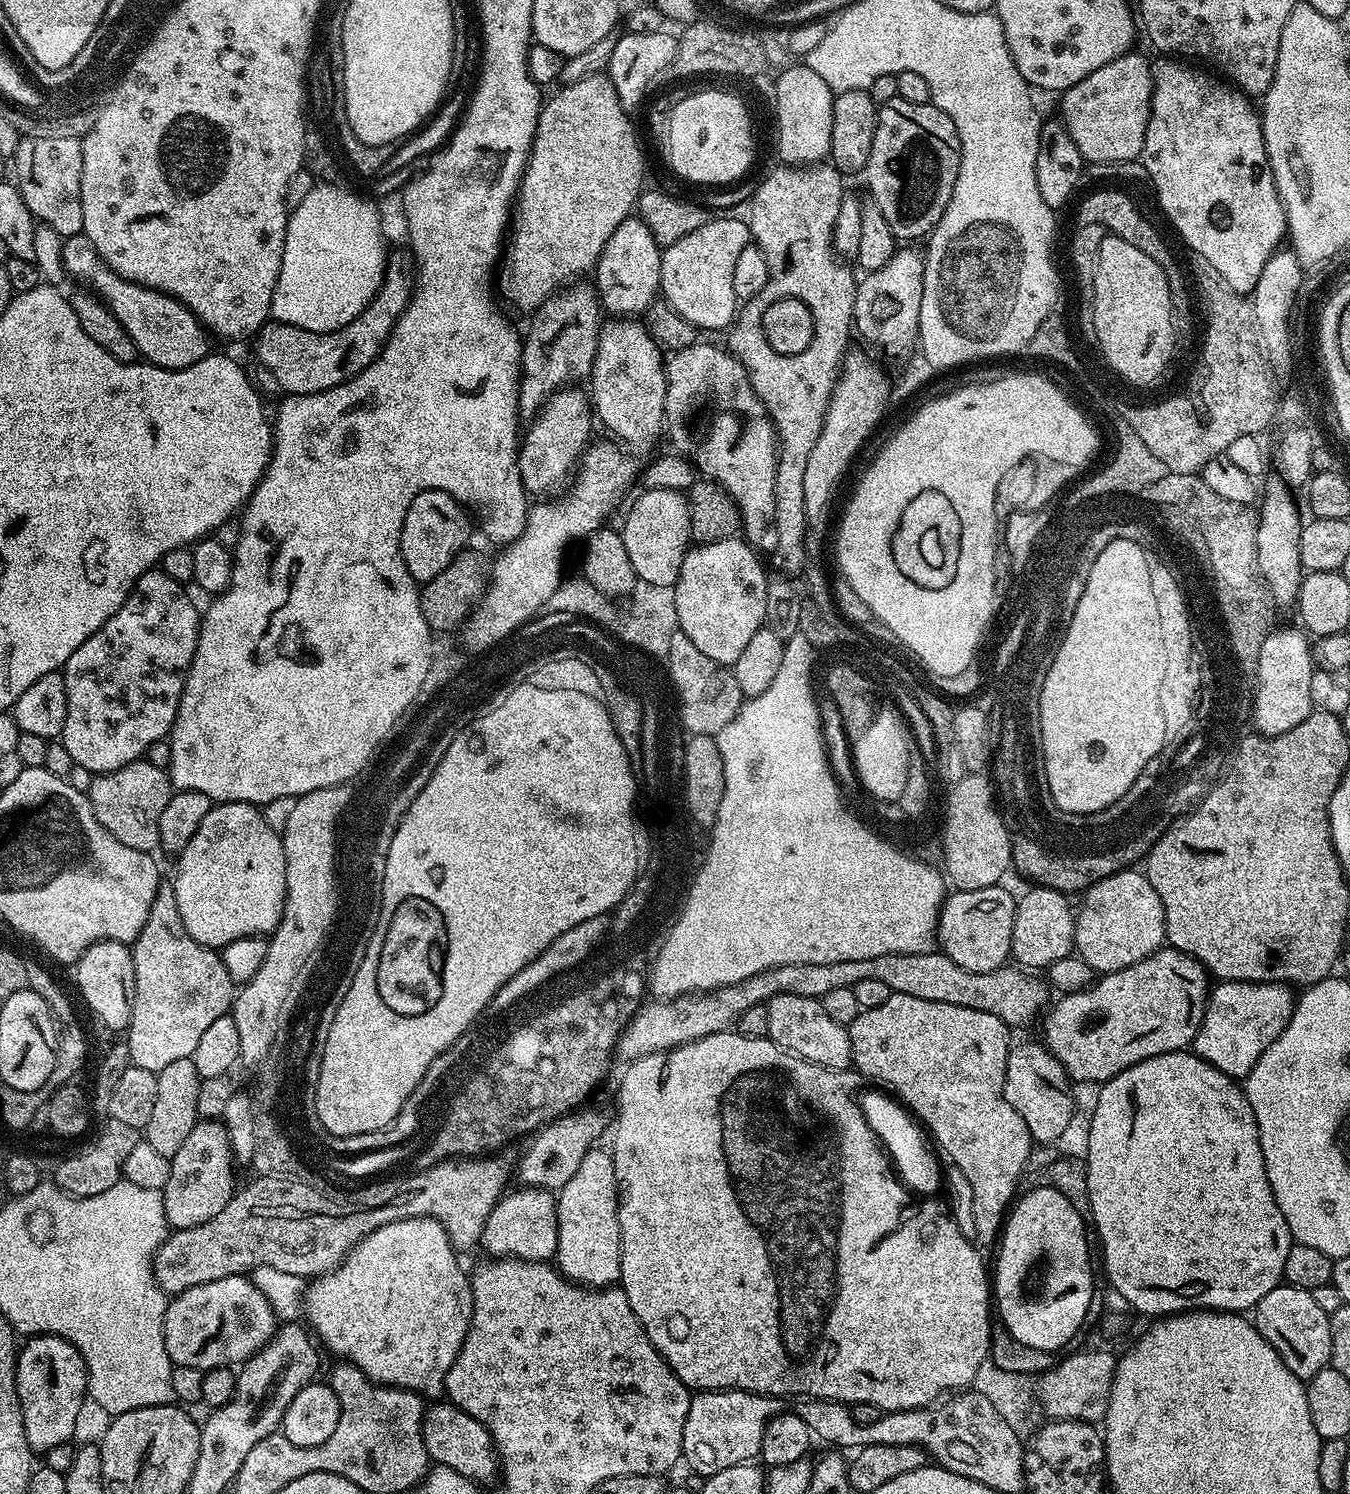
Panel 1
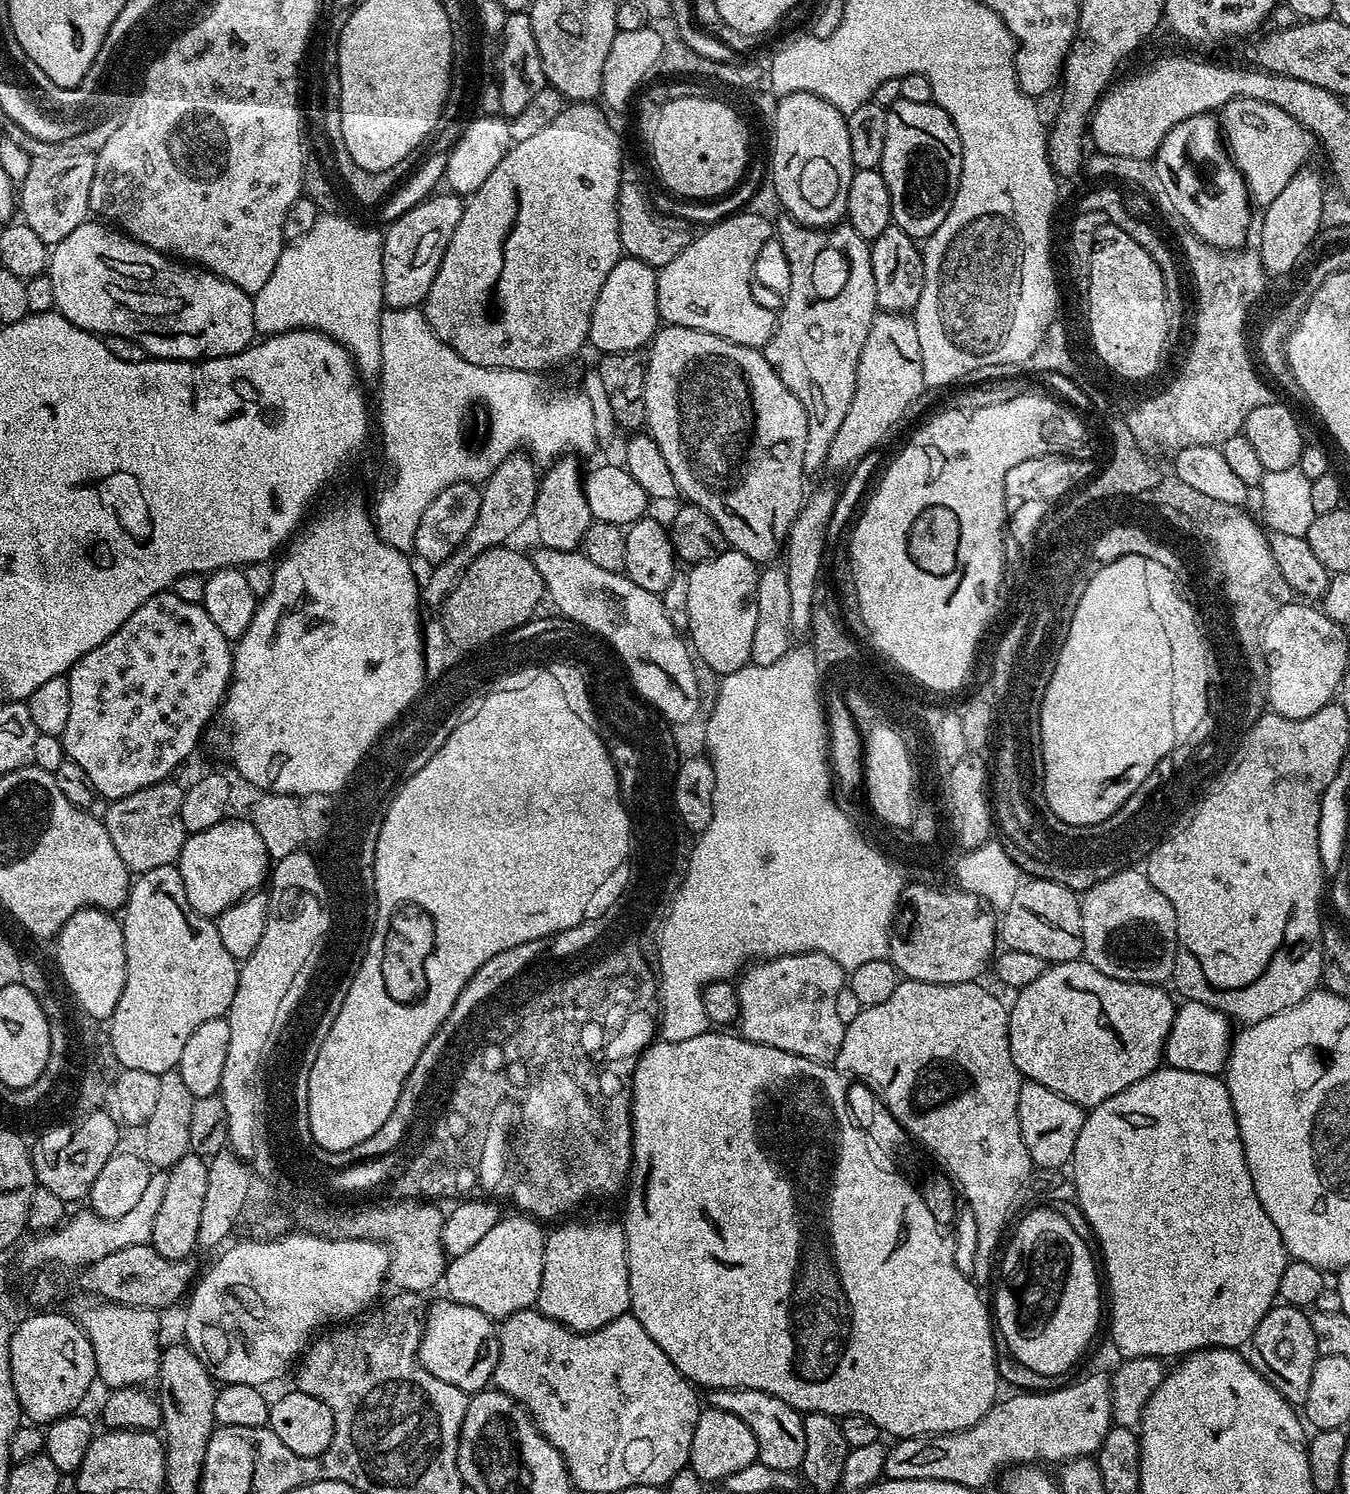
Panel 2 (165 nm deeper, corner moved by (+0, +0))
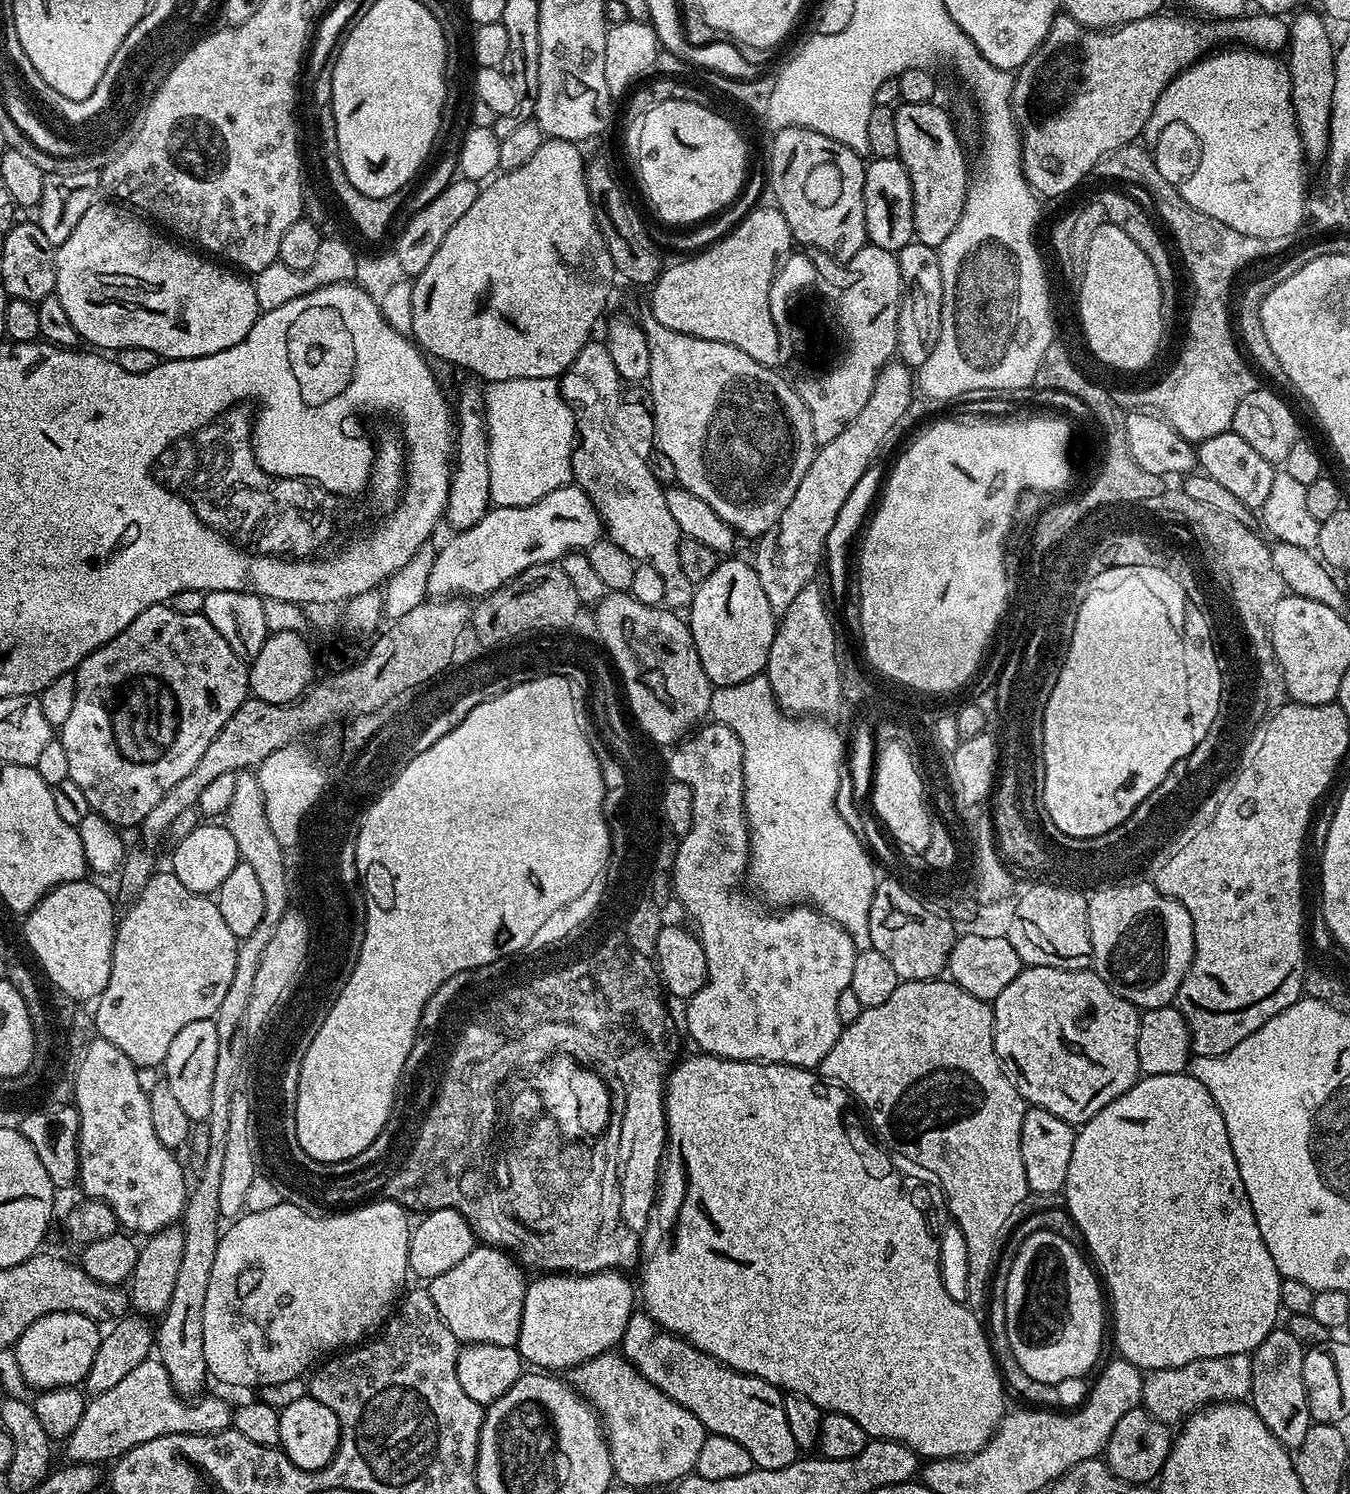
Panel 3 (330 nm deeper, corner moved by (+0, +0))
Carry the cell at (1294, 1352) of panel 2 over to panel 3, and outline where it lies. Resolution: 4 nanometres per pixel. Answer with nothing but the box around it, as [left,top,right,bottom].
[1250,1326,1314,1450]

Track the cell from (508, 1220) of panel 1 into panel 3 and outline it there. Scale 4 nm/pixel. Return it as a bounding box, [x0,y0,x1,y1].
[427,1246,526,1348]

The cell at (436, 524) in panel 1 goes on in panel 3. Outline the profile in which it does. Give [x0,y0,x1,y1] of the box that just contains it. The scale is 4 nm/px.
[443,379,490,530]

